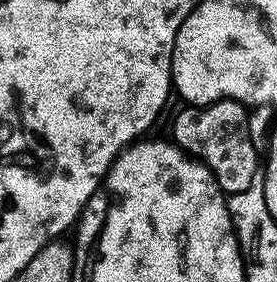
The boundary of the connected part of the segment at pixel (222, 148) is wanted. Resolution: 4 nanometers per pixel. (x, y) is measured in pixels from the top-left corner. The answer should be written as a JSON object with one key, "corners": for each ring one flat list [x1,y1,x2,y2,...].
{"corners":[[213,101,211,105,201,107,182,107,174,117,175,144,185,149,191,156,198,158,210,168,218,180,223,193,248,191,254,181,260,177,260,157,258,145,254,142,254,133,250,130,251,110,241,101]]}

